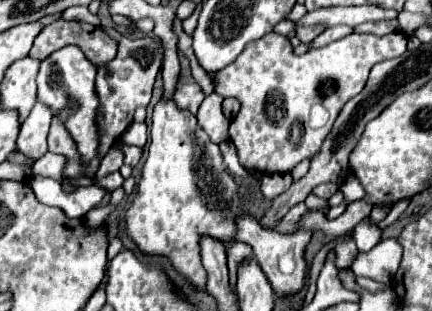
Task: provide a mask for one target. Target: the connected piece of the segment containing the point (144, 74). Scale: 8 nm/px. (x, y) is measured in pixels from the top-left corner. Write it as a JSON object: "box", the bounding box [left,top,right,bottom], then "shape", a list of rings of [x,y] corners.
{"box":[96,27,164,159],"shape":[[[102,27],[116,43],[118,43],[118,53],[112,61],[96,67],[96,95],[100,99],[98,107],[98,157],[102,159],[114,141],[122,137],[122,133],[130,127],[134,119],[136,107],[146,107],[152,97],[152,85],[154,79],[162,67],[164,59],[164,49],[160,43],[156,43],[152,37],[140,37],[140,39],[128,39],[126,35],[118,33],[112,27]]]}

